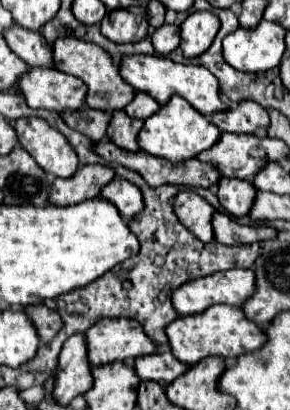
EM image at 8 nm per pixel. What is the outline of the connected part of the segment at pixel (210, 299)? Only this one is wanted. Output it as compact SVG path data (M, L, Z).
M229 269L227 273L213 273L211 277L201 277L189 281L187 285L181 285L173 293L173 305L179 315L195 315L195 313L203 313L205 309L217 303L241 307L253 293L255 293L255 273L251 269Z

